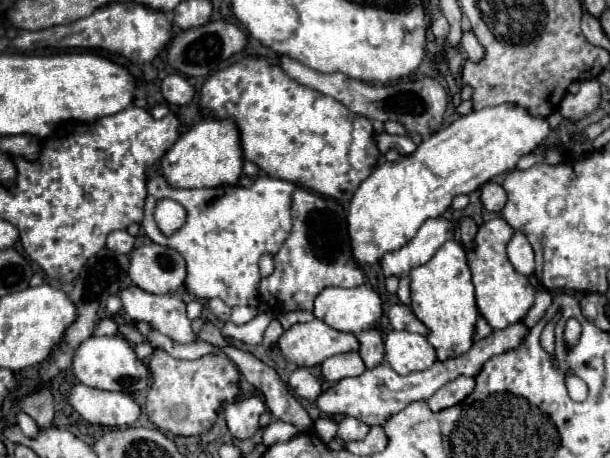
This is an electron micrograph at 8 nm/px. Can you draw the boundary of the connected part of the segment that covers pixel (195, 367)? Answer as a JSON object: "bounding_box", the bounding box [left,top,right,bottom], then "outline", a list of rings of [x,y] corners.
{"bounding_box":[146,350,238,436],"outline":[[[154,350],[148,362],[152,382],[146,396],[146,414],[158,430],[172,436],[198,436],[216,422],[222,402],[238,394],[238,370],[224,354],[208,354],[198,360],[176,360],[164,350]]]}

